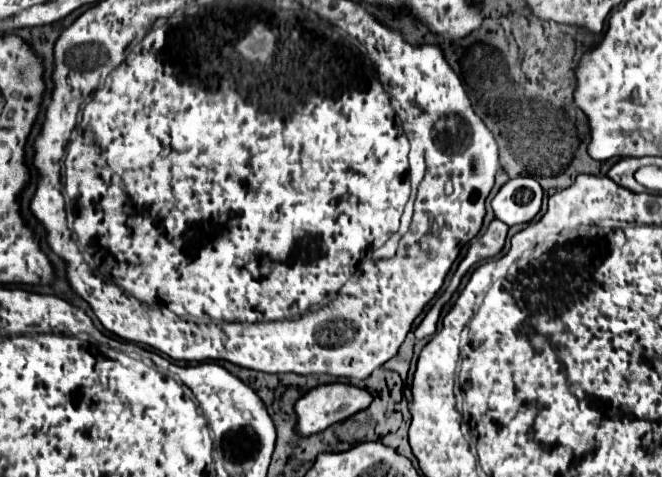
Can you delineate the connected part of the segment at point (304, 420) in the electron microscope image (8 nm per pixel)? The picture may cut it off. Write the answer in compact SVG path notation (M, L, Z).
M325 384L321 388L313 388L309 390L303 398L297 400L295 404L295 414L297 414L297 422L295 422L295 432L303 434L303 436L311 436L311 434L319 434L323 430L327 430L331 424L347 420L349 416L357 414L359 410L365 410L371 404L371 394L367 390L361 390L353 384Z

